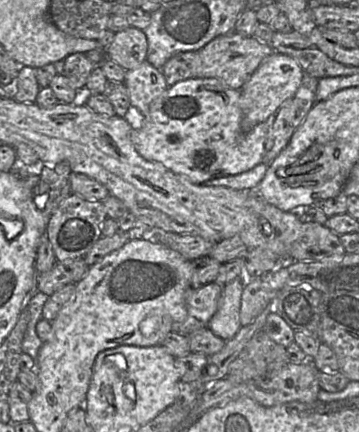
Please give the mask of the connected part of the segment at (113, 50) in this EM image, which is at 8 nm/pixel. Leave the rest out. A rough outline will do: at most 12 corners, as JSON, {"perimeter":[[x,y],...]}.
{"perimeter":[[144,31],[115,33],[106,58],[127,71],[146,61]]}

